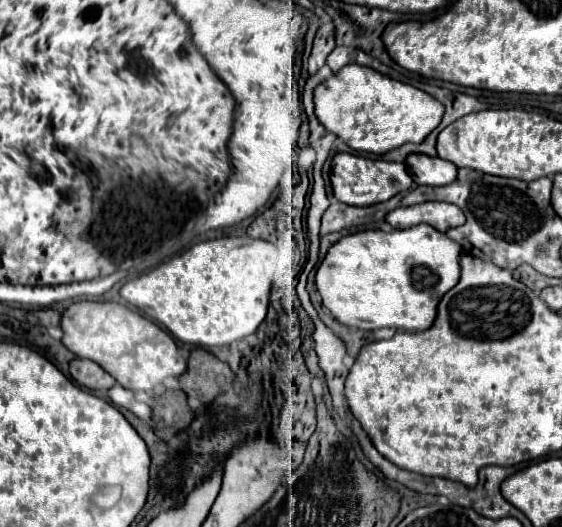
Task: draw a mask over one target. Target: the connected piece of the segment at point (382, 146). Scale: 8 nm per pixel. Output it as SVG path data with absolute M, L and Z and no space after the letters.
M349 63L345 65L339 73L335 73L331 79L323 81L321 85L315 87L315 115L321 121L321 125L335 133L343 143L347 143L351 149L361 151L361 153L373 153L373 155L383 155L391 149L397 149L405 143L421 143L439 123L443 117L445 107L431 97L429 93L389 79L387 75L381 75L377 71L373 71L371 67L363 67L357 63Z

